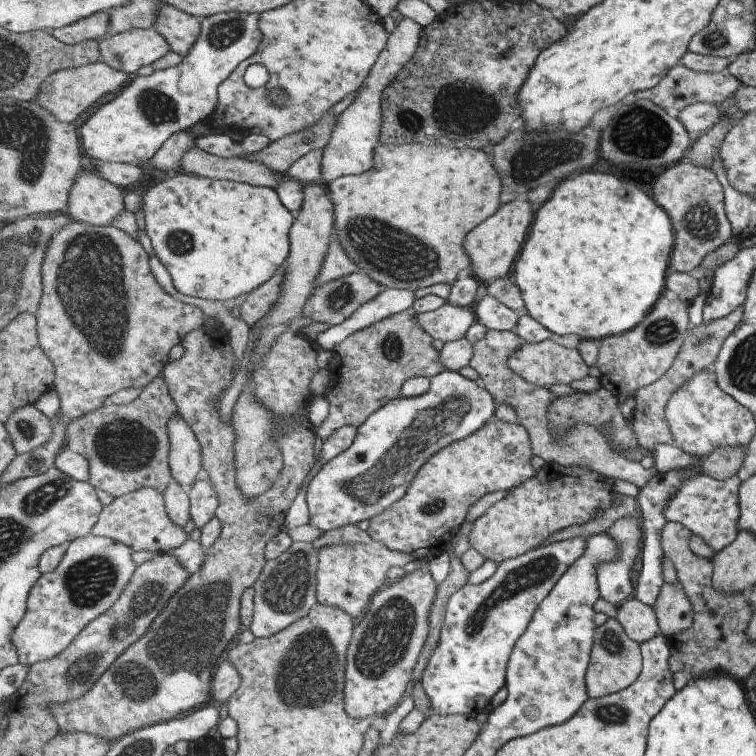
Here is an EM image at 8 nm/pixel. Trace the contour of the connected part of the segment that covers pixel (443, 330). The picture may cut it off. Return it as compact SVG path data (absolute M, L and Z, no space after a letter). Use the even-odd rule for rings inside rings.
M449 302L435 311L418 314L418 321L423 328L444 344L465 339L467 331L477 320L474 308L458 307Z

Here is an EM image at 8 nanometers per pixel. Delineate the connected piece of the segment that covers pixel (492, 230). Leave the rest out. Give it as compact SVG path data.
M524 198L502 205L485 223L470 232L464 240L465 252L472 262L473 277L481 284L503 279L513 273L514 264L522 251L522 246L530 234L534 222L533 208Z

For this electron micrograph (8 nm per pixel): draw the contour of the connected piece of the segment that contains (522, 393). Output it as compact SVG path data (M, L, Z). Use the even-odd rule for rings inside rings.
M488 329L487 334L483 337L483 340L474 344L474 355L470 366L479 374L480 382L483 386L492 392L497 404L507 403L512 404L517 412L521 415L519 423L523 423L530 432L532 438L532 448L535 455L539 455L547 462L559 463L560 465L589 465L592 469L600 472L603 476L611 477L613 480L625 480L625 482L631 482L635 484L639 489L653 476L659 472L654 467L650 469L642 468L637 461L630 461L623 456L619 456L617 453L611 450L611 445L605 443L602 434L596 430L595 427L590 425L577 425L573 429L568 429L563 437L560 437L559 441L555 441L555 436L550 430L548 421L548 408L550 404L557 398L551 394L549 390L546 390L539 385L530 383L527 379L524 379L521 375L513 372L513 369L508 363L509 357L523 344L522 337L520 337L515 331L500 331L495 329Z

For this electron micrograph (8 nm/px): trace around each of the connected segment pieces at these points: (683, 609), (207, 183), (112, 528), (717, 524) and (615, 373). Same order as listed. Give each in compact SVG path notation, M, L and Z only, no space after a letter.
M678 582L673 585L662 584L657 598L655 599L654 610L656 621L658 624L658 636L665 640L678 635L680 632L687 630L692 623L692 608L690 602L687 600L682 586Z
M181 172L179 176L167 178L167 180L157 183L148 190L144 196L144 205L142 208L145 212L145 231L151 237L154 246L154 254L156 254L163 261L163 264L167 266L167 270L171 273L177 290L187 296L219 300L226 304L230 304L234 300L240 300L242 298L241 294L253 292L268 280L273 279L275 275L279 274L279 271L287 262L287 257L290 255L290 232L294 227L296 215L281 202L275 189L271 187L262 187L241 181L222 181L221 179L209 180L208 177L200 177L192 175L191 173Z
M151 487L115 498L111 504L105 505L102 516L91 534L123 541L135 551L147 550L147 552L159 553L179 548L187 540L187 532L183 527L175 524L167 512L164 493Z
M696 474L695 477L684 481L670 498L664 510L664 517L667 521L682 524L691 534L699 536L714 554L718 553L736 537L736 494L740 481L736 474L723 480Z
M659 296L657 302L650 308L650 311L641 322L626 331L620 332L618 335L611 335L610 337L600 339L598 341L600 351L596 366L600 371L599 380L602 386L621 398L625 393L634 393L639 388L646 387L657 379L661 379L670 370L670 367L673 366L674 358L678 355L679 347L682 346L683 339L685 338L685 333L688 329L686 307L687 304L678 298L669 300L665 296Z

